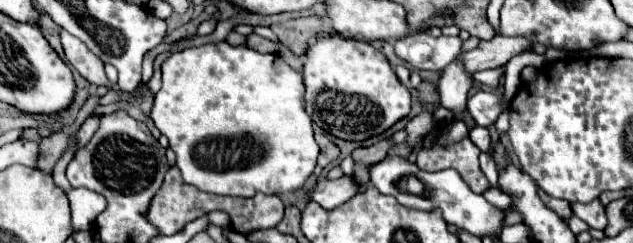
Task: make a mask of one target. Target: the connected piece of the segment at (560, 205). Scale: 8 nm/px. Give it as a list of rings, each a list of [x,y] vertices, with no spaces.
[[[538,190],[538,194],[540,194],[542,202],[544,202],[548,208],[552,208],[558,216],[562,216],[564,220],[568,220],[568,218],[572,216],[572,208],[570,208],[570,204],[568,204],[566,200],[556,200],[556,198],[548,196],[544,190]]]

